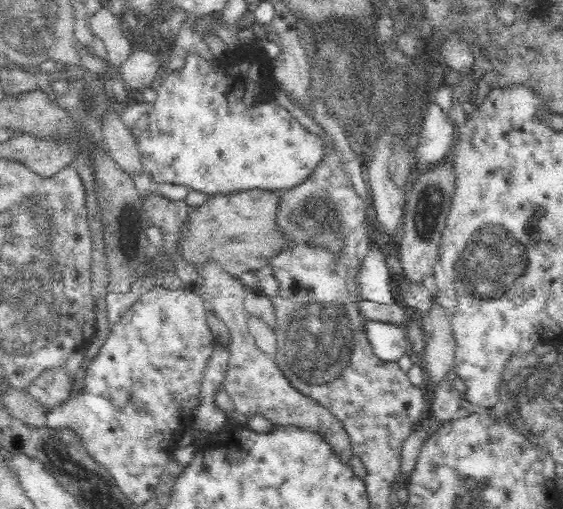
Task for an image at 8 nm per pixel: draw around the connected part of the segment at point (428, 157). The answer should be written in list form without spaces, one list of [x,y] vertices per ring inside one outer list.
[[[435,102],[428,104],[427,115],[419,134],[417,147],[417,168],[413,174],[422,170],[425,165],[444,160],[452,155],[451,143],[457,135],[457,121]]]

